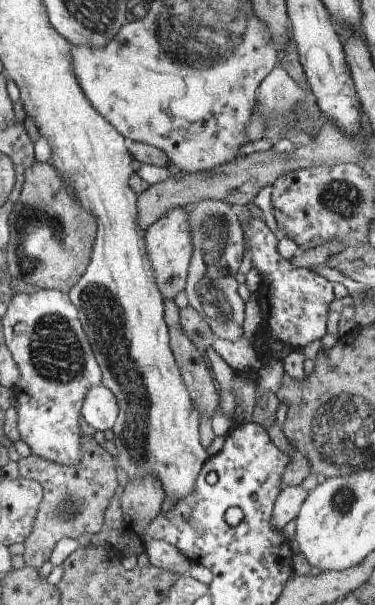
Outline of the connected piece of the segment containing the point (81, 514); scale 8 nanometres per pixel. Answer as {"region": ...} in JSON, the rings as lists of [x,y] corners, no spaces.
{"region":[[[97,440],[84,441],[83,450],[80,463],[67,466],[47,459],[51,470],[49,472],[41,470],[41,474],[30,478],[42,484],[44,499],[39,506],[31,536],[22,542],[24,546],[22,557],[27,566],[37,568],[43,566],[61,538],[76,539],[81,534],[97,534],[100,530],[104,530],[99,526],[103,524],[105,510],[109,508],[111,498],[117,494],[119,488],[115,457],[97,444]]]}

